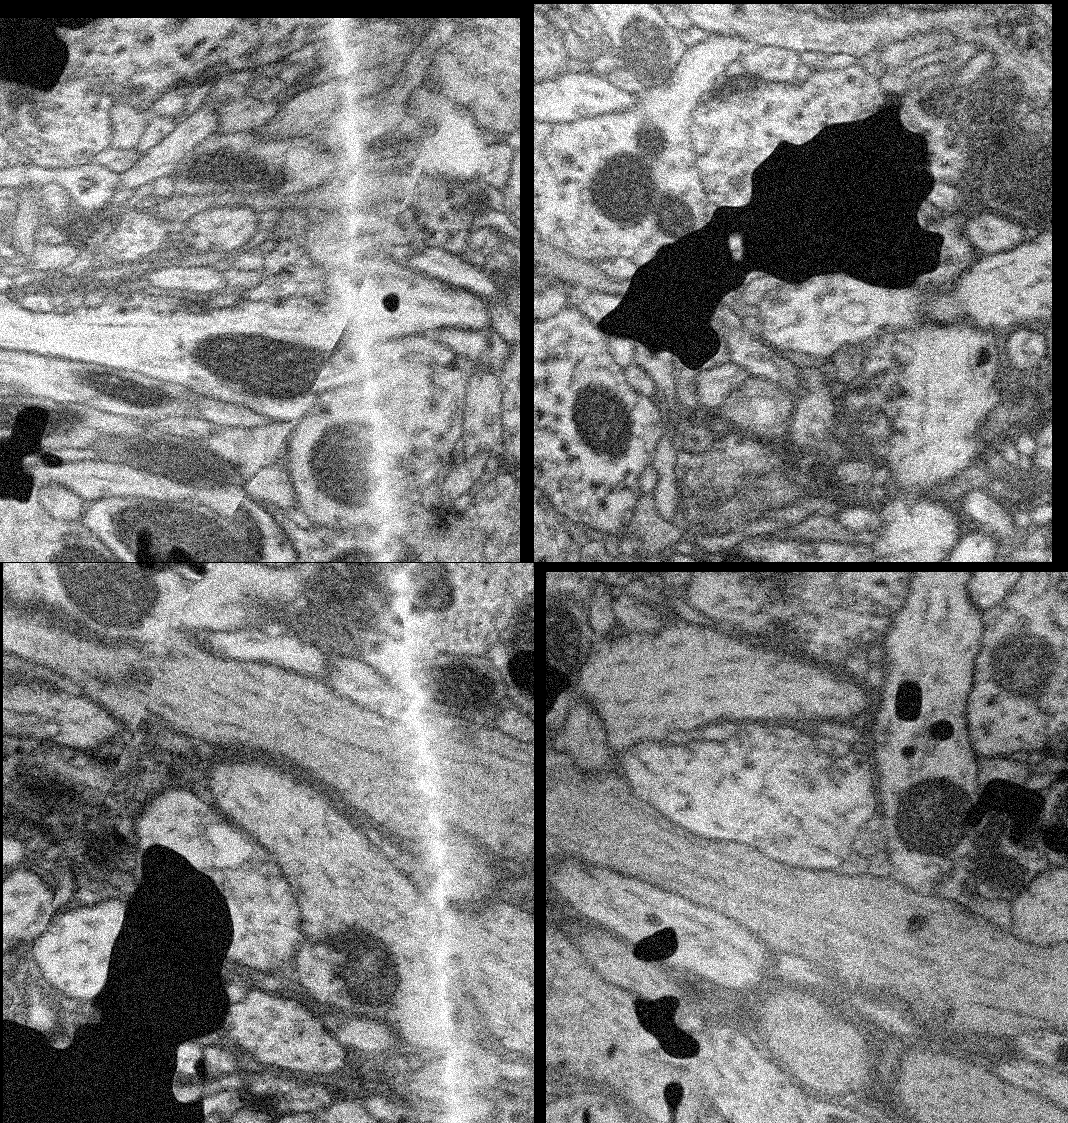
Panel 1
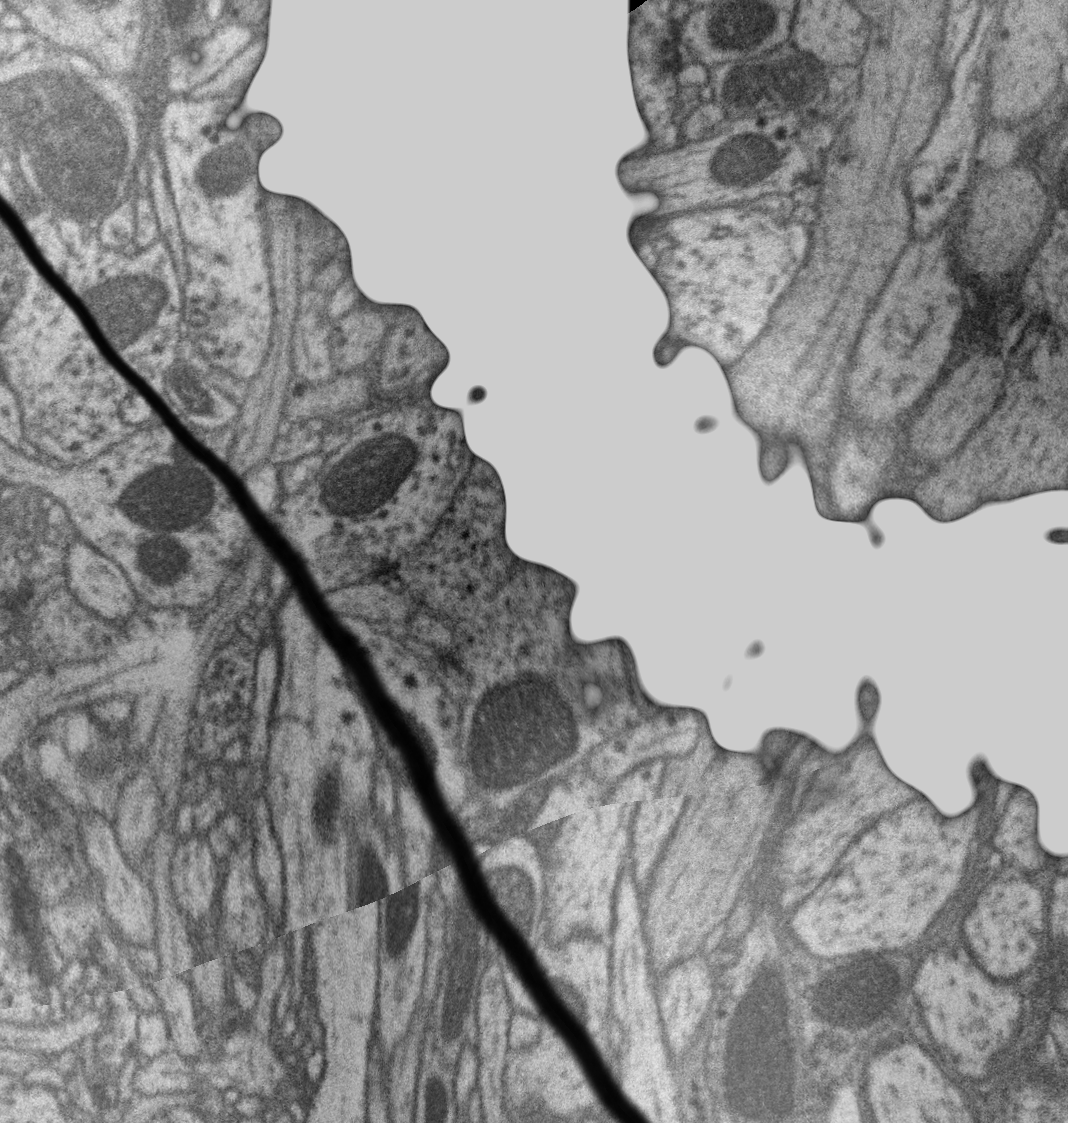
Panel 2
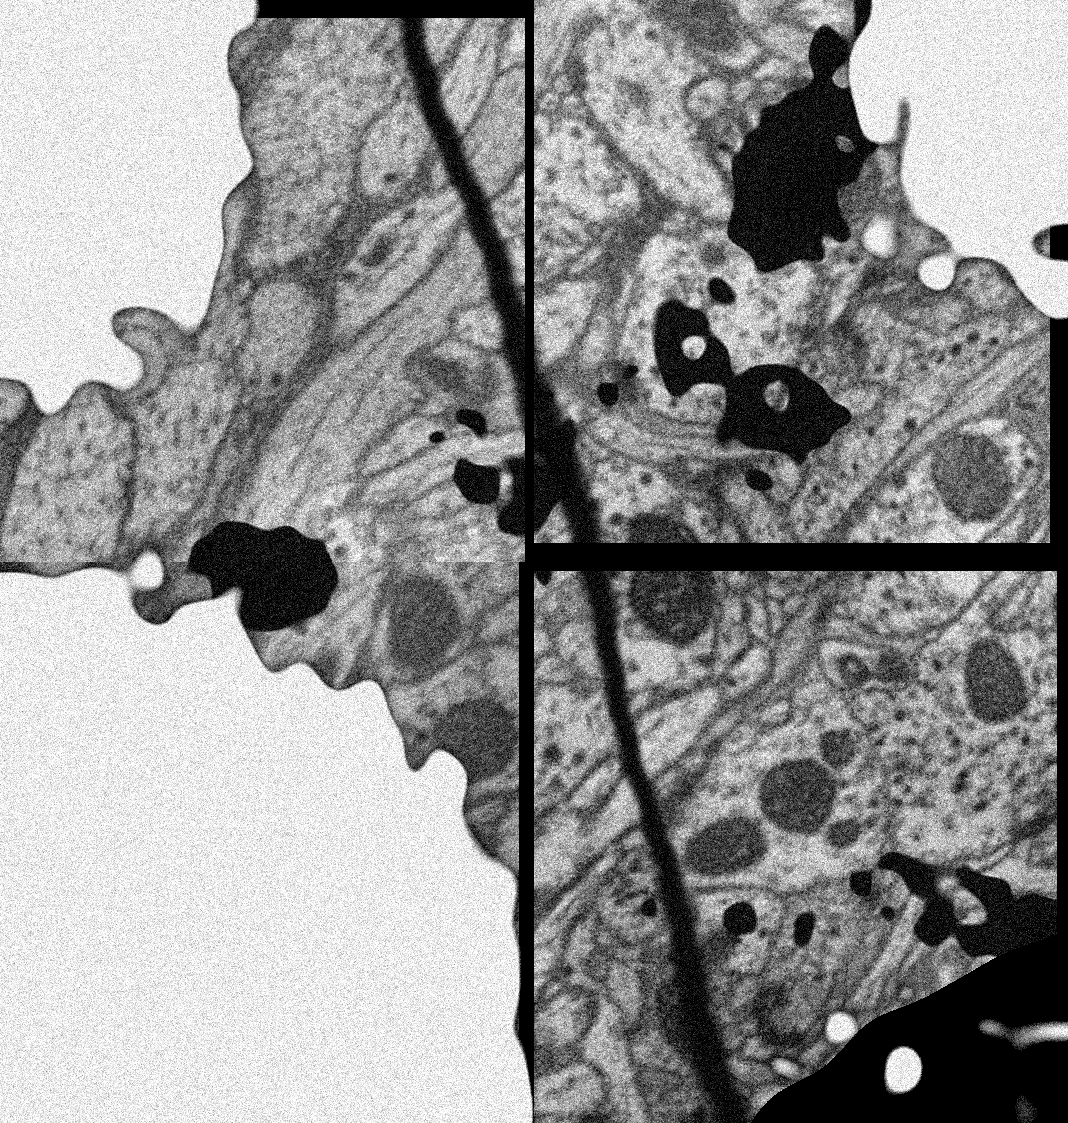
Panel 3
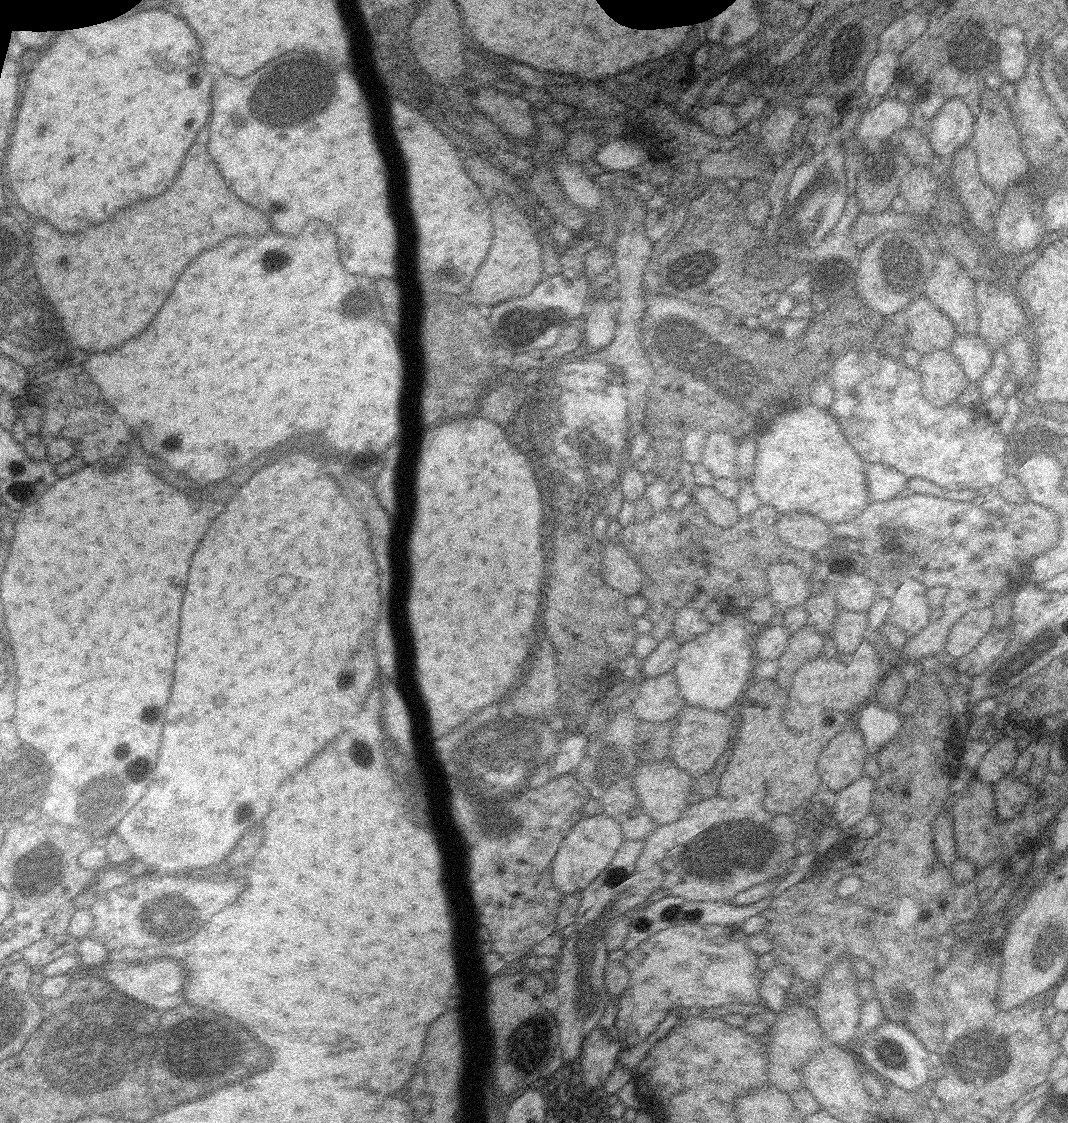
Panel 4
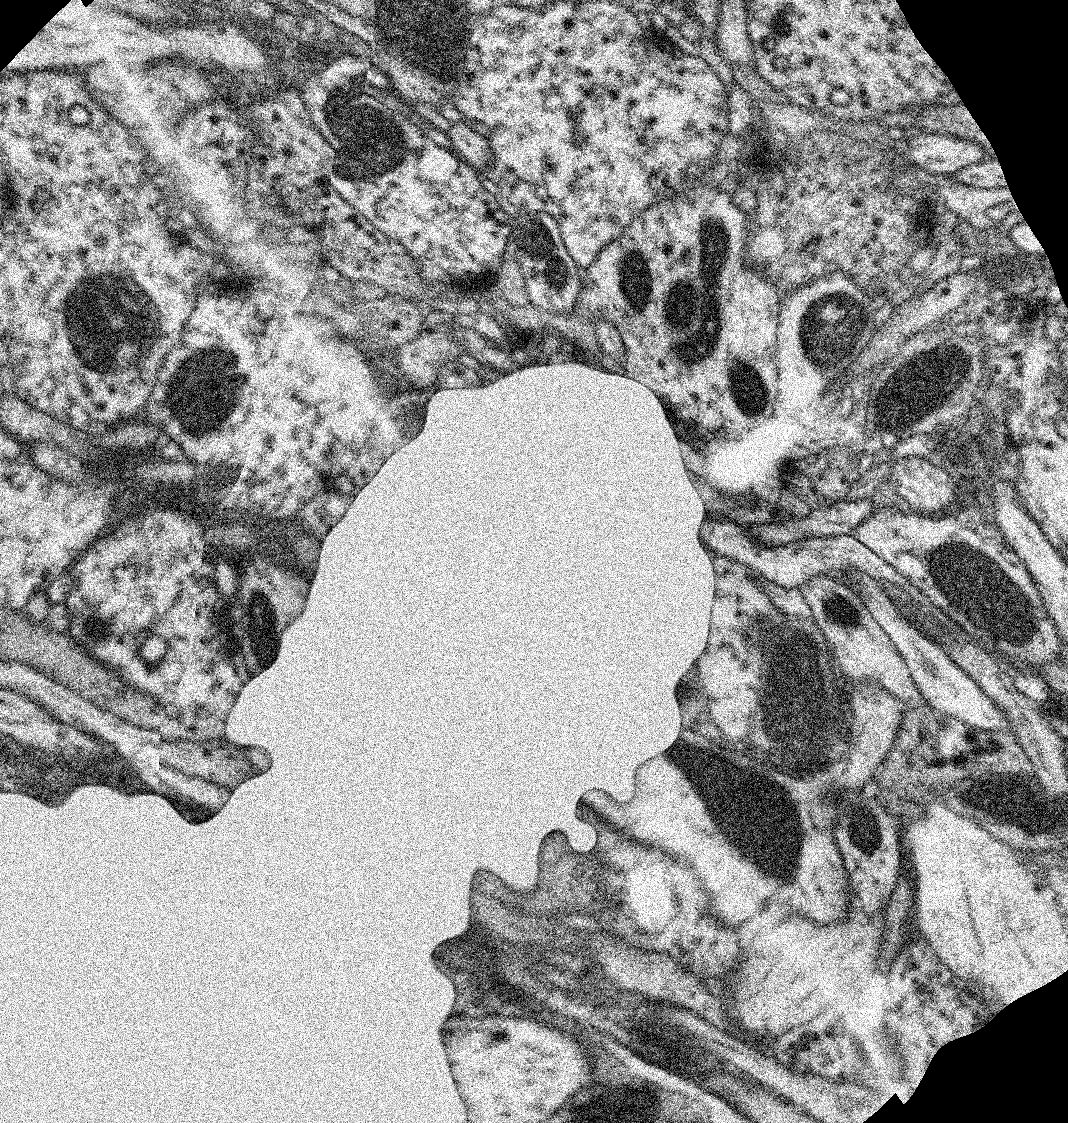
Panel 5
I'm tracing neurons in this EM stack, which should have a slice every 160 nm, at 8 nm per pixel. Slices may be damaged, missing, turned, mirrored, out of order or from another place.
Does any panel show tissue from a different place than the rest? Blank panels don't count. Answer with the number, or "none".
4

